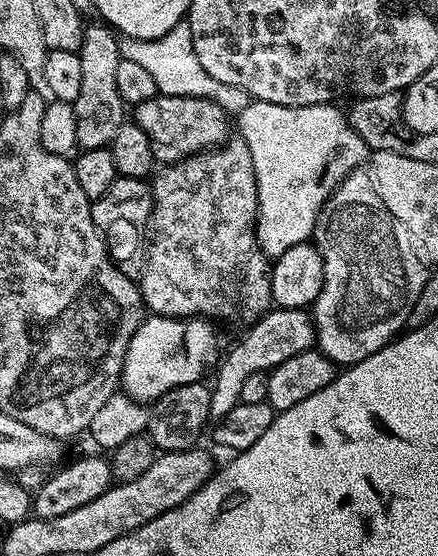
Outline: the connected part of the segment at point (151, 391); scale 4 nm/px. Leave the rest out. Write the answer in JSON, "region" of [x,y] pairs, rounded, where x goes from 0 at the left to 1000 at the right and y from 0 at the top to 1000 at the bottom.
{"region":[[[338,565],[313,599],[304,599],[304,613],[295,613],[281,651],[279,701],[320,719],[352,721],[413,692],[457,687],[463,673],[479,669],[505,644],[491,588],[489,579],[454,570],[388,574]]]}

